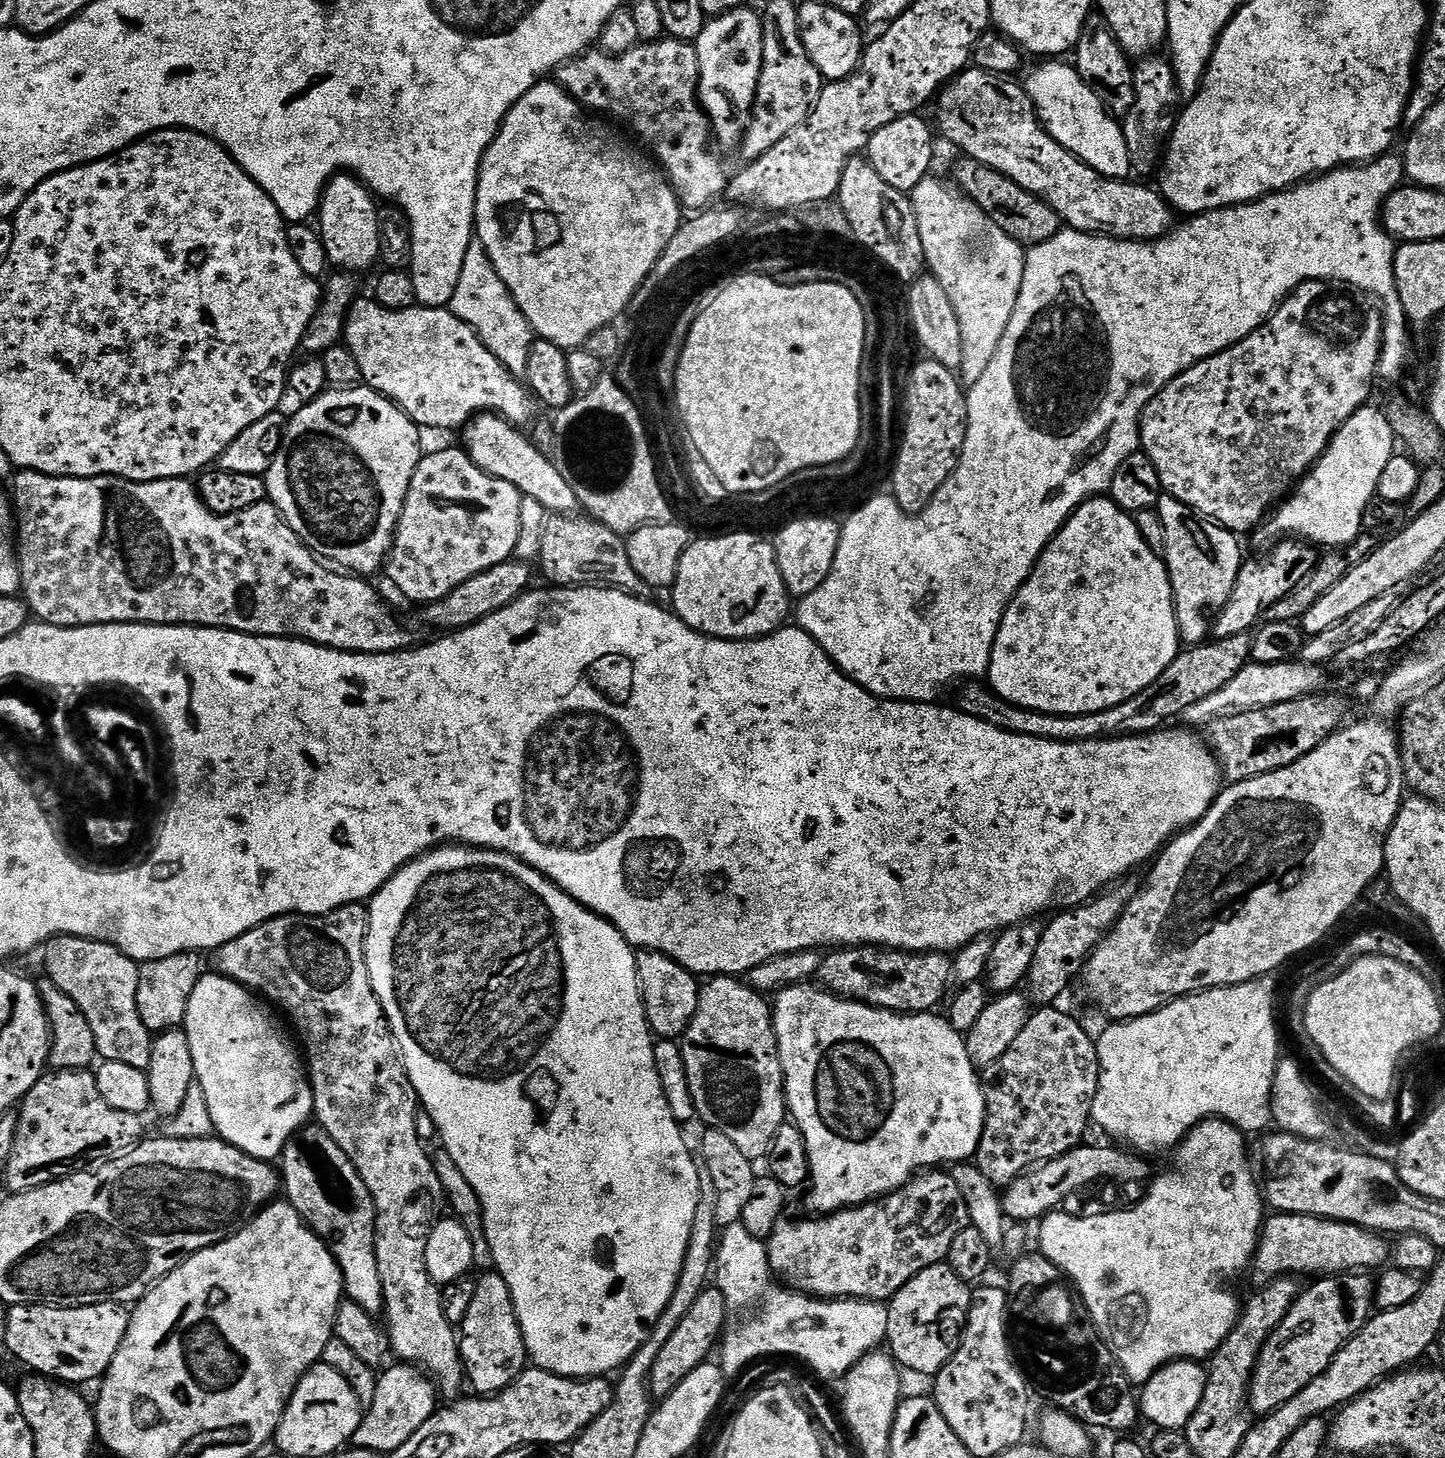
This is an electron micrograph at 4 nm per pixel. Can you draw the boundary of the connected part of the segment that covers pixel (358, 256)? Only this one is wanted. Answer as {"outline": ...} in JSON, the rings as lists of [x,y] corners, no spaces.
{"outline":[[[337,174],[332,177],[331,180],[328,181],[328,185],[324,187],[324,193],[322,194],[322,198],[320,199],[320,207],[318,209],[318,221],[320,220],[320,224],[318,223],[318,231],[320,237],[322,238],[322,246],[326,246],[326,254],[328,255],[328,263],[331,265],[333,269],[339,270],[341,272],[347,272],[349,274],[361,274],[360,272],[364,272],[367,268],[377,267],[378,261],[380,259],[380,214],[381,209],[379,207],[376,208],[376,204],[378,205],[378,200],[375,195],[370,191],[367,184],[364,184],[360,180],[357,180],[355,176],[351,174]]]}

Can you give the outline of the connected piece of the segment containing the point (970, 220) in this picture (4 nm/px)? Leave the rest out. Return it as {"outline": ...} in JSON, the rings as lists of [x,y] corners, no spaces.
{"outline":[[[929,174],[922,182],[918,182],[916,189],[910,193],[910,199],[918,218],[918,234],[922,238],[927,267],[942,290],[946,290],[952,309],[958,314],[962,330],[962,366],[958,376],[965,385],[971,386],[978,382],[978,378],[982,378],[986,366],[990,366],[994,354],[998,354],[998,342],[1002,342],[1010,314],[1014,314],[1014,306],[1022,290],[1026,248],[1007,236],[998,226],[994,226],[992,219],[973,200],[969,200],[959,188],[945,180],[935,180],[935,175]]]}

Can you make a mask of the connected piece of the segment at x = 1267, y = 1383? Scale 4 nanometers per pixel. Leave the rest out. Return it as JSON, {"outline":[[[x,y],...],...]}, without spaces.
{"outline":[[[1341,1274],[1335,1278],[1320,1278],[1309,1288],[1305,1287],[1297,1296],[1286,1318],[1270,1334],[1270,1338],[1262,1346],[1252,1370],[1252,1379],[1248,1382],[1248,1407],[1257,1417],[1268,1416],[1282,1402],[1290,1402],[1298,1390],[1306,1390],[1326,1366],[1340,1353],[1344,1343],[1354,1334],[1358,1334],[1361,1326],[1368,1321],[1374,1312],[1374,1280],[1368,1274]]]}

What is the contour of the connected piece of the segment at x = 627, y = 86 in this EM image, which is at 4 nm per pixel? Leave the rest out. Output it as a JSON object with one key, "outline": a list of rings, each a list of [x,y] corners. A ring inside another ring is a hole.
{"outline":[[[671,38],[641,42],[621,56],[589,50],[558,69],[560,87],[585,109],[625,120],[646,143],[652,144],[659,167],[681,205],[692,208],[688,210],[703,210],[719,201],[716,199],[725,195],[730,179],[729,173],[724,173],[723,162],[712,153],[712,125],[700,106],[699,82],[695,43]]]}

